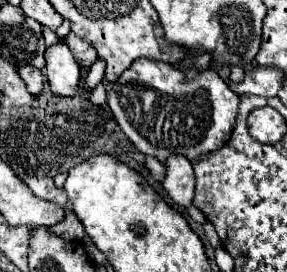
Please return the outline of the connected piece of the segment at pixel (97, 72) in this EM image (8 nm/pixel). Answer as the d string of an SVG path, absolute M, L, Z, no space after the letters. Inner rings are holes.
M97 58L97 60L93 62L93 66L91 66L91 70L89 70L89 76L87 76L85 84L83 84L85 92L91 92L91 90L103 80L103 72L105 72L105 68L103 68L103 60Z

